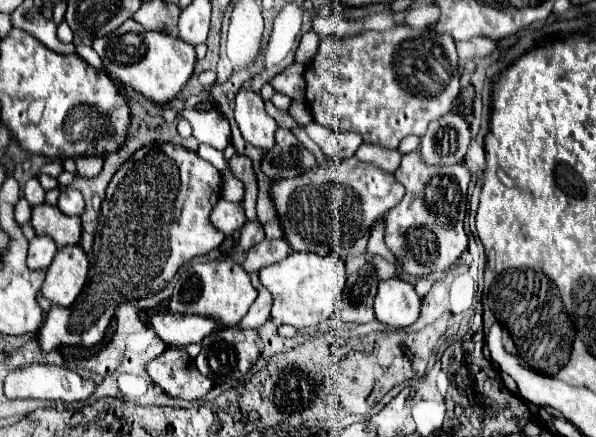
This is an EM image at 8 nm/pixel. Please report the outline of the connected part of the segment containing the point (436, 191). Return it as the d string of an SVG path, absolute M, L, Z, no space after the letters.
M414 151L402 157L402 165L394 177L404 185L406 195L384 217L386 247L396 255L402 271L416 279L450 269L468 249L468 237L462 227L466 215L466 189L470 183L468 169L464 163L428 167L420 161L418 151Z

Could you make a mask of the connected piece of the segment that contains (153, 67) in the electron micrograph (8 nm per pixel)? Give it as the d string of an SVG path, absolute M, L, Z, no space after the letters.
M132 19L122 23L116 31L108 33L106 37L96 39L92 43L92 49L100 55L110 75L114 75L120 83L138 91L156 105L170 103L182 91L196 63L196 53L192 45L166 33L146 31Z

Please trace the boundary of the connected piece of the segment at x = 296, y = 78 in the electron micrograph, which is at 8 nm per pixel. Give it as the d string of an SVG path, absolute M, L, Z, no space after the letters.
M292 63L290 67L286 67L280 75L276 75L270 85L278 91L288 95L292 101L302 101L304 99L304 89L306 89L306 81L304 81L304 65L300 63Z

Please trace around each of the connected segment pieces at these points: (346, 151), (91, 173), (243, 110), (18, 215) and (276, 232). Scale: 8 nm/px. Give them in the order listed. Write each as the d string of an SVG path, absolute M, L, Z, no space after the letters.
M316 121L306 125L306 133L324 151L328 159L348 159L356 153L356 149L362 143L362 137L358 133L332 131L332 129L318 125Z
M78 157L76 159L76 175L82 179L94 179L102 171L102 157Z
M242 89L236 95L234 117L244 141L250 141L250 145L262 151L268 151L274 147L274 131L278 129L278 125L266 113L264 101L258 93Z
M20 199L18 201L18 205L16 205L16 209L14 209L14 219L16 219L16 223L20 225L20 227L24 227L28 221L30 221L30 205L28 205L28 201L26 199Z
M277 217L272 219L272 221L263 224L263 230L265 231L266 238L278 239L283 237L283 231Z

